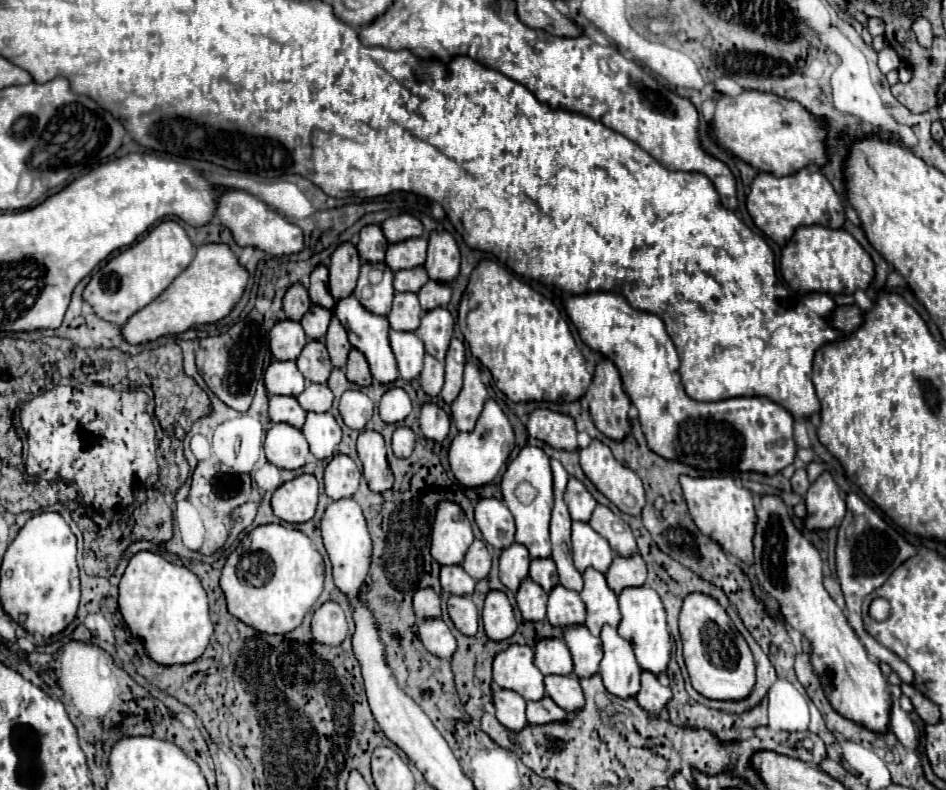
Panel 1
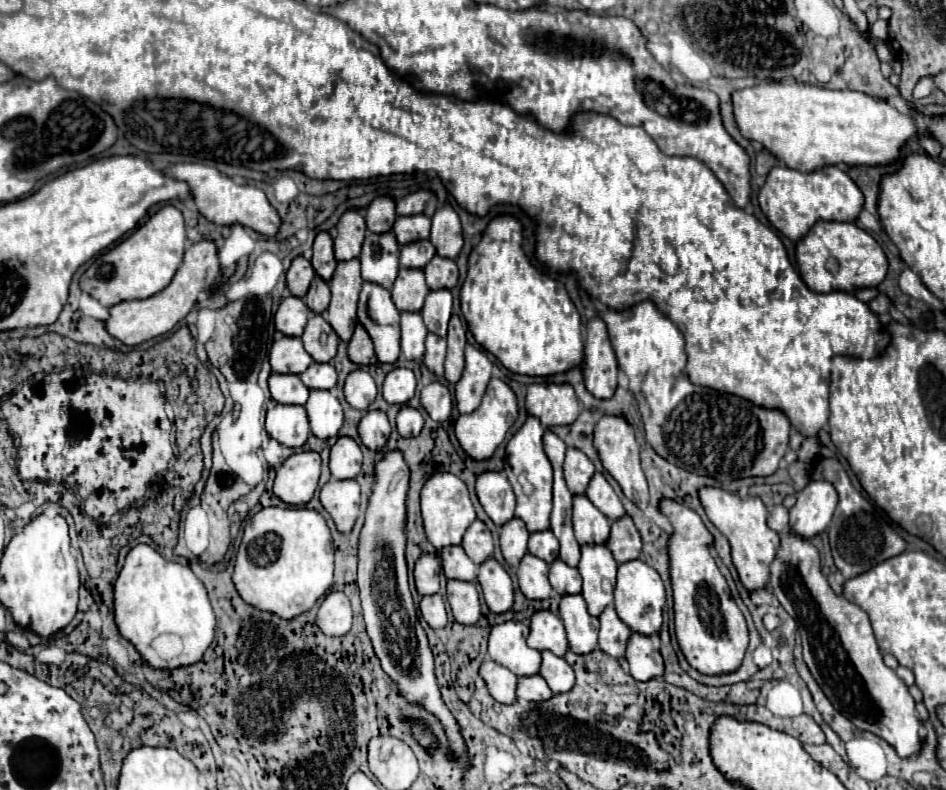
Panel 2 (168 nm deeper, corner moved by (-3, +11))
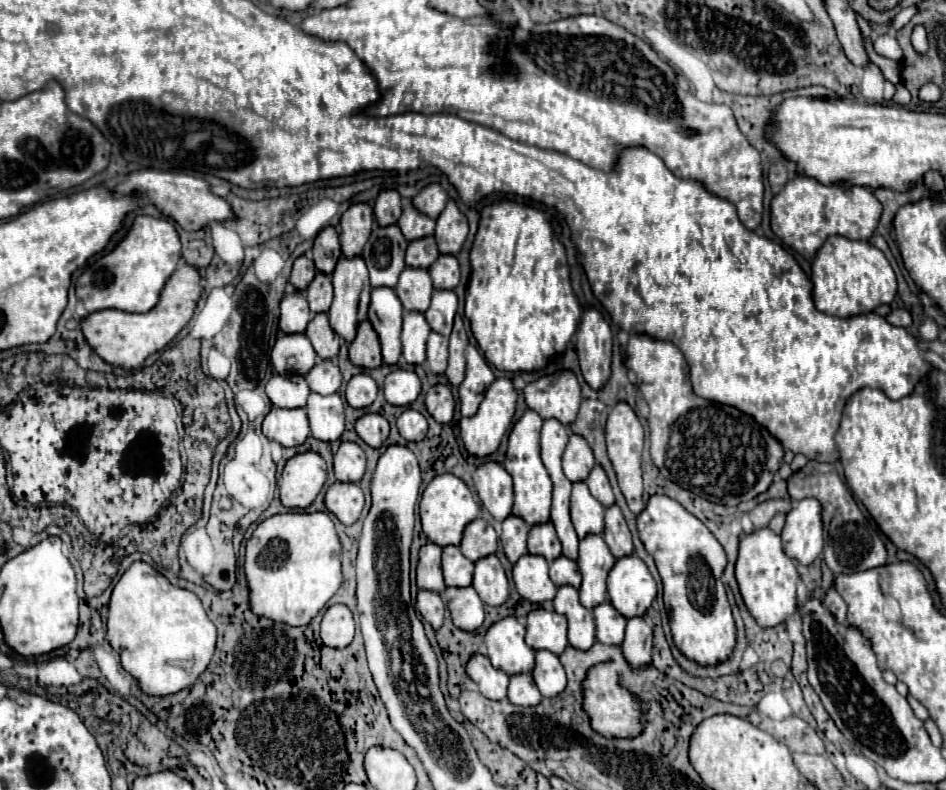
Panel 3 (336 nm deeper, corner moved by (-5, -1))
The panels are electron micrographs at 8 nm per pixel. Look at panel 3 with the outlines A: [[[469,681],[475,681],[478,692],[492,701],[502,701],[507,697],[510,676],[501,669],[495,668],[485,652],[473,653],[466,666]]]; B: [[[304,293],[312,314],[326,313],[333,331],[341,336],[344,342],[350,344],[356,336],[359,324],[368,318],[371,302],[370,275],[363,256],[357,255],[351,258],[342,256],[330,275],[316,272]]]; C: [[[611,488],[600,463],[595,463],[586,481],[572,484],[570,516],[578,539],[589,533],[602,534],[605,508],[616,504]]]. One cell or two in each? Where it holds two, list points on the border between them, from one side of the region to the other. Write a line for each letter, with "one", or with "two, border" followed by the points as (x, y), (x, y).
A: one
B: two, border (330, 274), (333, 293), (327, 313)
C: two, border (585, 481), (588, 490), (605, 507)

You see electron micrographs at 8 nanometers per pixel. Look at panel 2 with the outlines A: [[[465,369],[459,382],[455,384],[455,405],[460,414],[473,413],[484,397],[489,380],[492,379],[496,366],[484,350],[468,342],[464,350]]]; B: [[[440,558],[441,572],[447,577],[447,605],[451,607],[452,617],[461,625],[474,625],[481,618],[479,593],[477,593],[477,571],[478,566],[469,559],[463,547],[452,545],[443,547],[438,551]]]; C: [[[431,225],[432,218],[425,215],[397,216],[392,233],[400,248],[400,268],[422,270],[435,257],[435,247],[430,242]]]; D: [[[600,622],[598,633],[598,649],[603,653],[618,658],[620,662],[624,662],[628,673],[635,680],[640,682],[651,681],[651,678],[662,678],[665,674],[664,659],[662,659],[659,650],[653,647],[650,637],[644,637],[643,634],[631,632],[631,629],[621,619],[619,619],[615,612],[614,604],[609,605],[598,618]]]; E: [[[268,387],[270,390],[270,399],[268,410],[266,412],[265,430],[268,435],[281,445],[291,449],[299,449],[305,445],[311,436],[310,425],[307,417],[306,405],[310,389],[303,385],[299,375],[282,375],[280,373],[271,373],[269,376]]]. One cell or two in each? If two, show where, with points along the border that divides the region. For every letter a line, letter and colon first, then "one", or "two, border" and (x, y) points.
A: one
B: two, border (447, 580), (452, 578), (476, 582)
C: two, border (429, 240), (426, 238), (416, 240), (400, 248)
D: two, border (632, 632), (627, 639), (624, 661)
E: two, border (271, 403), (300, 404), (303, 406)

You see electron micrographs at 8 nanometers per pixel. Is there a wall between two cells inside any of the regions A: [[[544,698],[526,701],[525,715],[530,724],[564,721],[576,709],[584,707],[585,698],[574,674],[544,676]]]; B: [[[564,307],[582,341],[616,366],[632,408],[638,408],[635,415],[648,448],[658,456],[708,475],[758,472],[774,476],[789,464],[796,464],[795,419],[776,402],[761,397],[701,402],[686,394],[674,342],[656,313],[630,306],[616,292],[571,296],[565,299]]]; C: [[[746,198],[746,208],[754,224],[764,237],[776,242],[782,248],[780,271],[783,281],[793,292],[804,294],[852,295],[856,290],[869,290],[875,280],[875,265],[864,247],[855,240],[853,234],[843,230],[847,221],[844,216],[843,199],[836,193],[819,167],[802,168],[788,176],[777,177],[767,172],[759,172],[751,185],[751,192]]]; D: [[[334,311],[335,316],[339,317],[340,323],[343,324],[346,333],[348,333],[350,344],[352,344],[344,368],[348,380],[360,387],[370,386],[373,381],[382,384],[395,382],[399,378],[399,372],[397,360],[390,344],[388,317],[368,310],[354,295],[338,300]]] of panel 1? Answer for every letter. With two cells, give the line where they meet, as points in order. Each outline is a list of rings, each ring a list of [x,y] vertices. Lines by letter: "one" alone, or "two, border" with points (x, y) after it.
A: two, border (545, 695), (547, 694), (551, 697), (569, 714)
B: one
C: two, border (842, 229), (816, 224), (802, 225), (793, 232), (791, 238), (783, 247)
D: two, border (352, 347), (356, 347), (363, 354), (373, 380)

